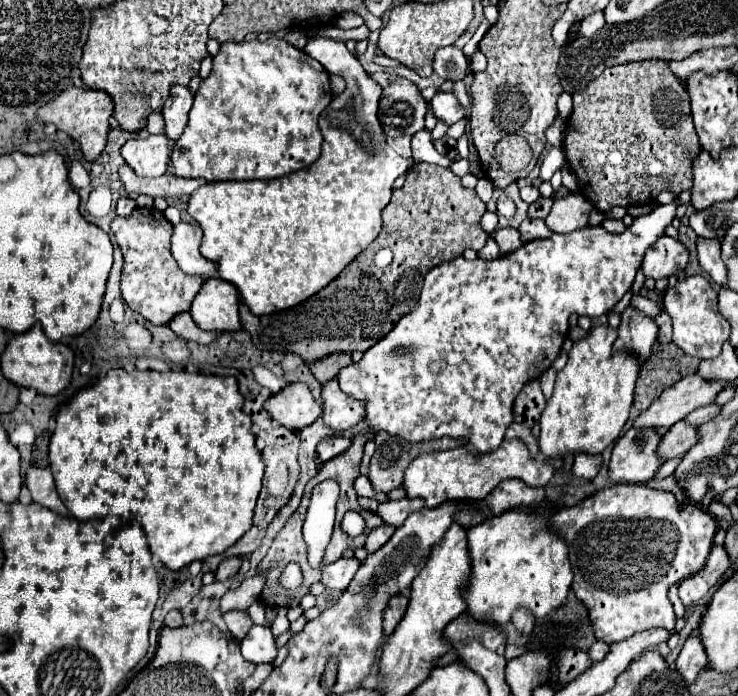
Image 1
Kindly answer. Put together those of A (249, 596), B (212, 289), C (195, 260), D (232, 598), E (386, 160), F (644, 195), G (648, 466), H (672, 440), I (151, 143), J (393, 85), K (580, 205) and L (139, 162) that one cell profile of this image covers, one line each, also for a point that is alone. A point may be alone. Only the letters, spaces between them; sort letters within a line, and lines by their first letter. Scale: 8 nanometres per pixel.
A D
B
C
E
F
G
H
I L
J
K

